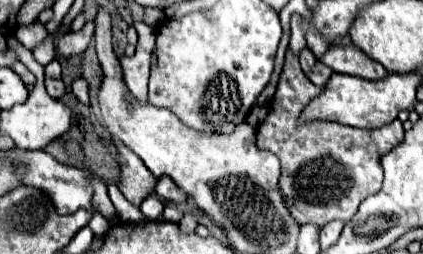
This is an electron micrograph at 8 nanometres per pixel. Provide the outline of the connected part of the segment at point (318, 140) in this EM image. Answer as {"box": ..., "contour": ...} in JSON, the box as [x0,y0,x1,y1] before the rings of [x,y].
{"box":[257,49,405,227],"contour":[[[287,49],[285,65],[279,75],[279,85],[269,115],[257,127],[257,147],[275,153],[281,161],[281,193],[291,207],[291,215],[301,223],[315,223],[319,227],[333,219],[349,221],[359,203],[377,193],[383,185],[381,157],[403,141],[405,129],[399,119],[379,129],[355,129],[329,121],[311,121],[299,125],[297,119],[303,107],[321,93],[299,67],[297,57]]]}

